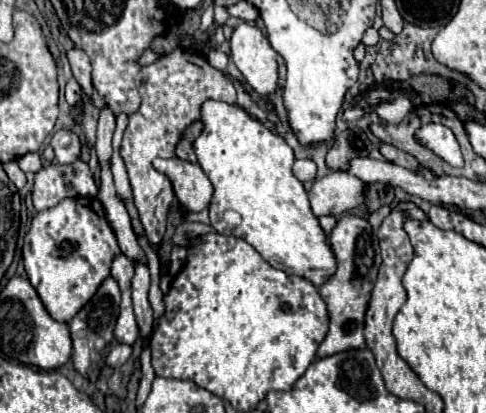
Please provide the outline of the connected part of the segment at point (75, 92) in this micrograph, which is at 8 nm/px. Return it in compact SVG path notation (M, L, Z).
M69 78L67 86L65 86L65 98L67 98L67 102L69 102L69 104L75 104L81 96L83 96L81 86L77 84L77 80L75 80L75 78Z

